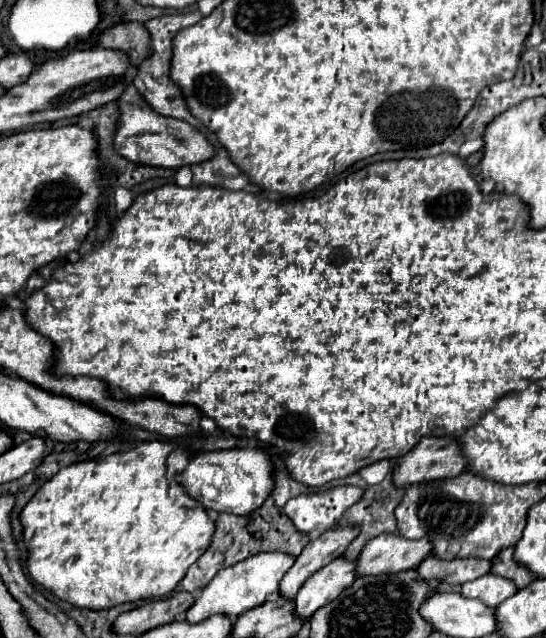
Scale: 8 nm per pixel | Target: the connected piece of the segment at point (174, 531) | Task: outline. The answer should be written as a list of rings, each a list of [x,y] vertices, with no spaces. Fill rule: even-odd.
[[[144,442],[136,450],[66,466],[30,498],[30,504],[20,512],[20,524],[28,548],[26,572],[34,584],[50,590],[62,602],[88,610],[108,610],[124,602],[160,598],[176,588],[186,570],[208,548],[214,522],[194,498],[170,492],[170,488],[176,488],[174,476],[178,476],[178,468],[190,452],[180,446],[166,456],[166,452],[152,452],[150,444],[166,450],[166,444]]]

